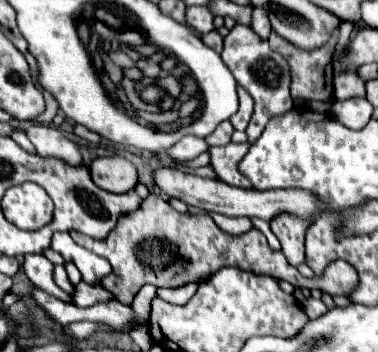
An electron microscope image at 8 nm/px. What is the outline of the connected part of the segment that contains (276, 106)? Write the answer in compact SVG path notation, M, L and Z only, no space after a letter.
M237 24L227 36L225 36L225 48L221 54L223 62L227 64L227 68L231 70L231 74L235 76L235 80L253 96L255 100L255 112L251 116L251 122L247 126L247 138L249 144L253 144L267 120L271 120L271 116L277 116L279 112L287 112L293 108L293 100L289 94L289 84L291 84L291 74L289 74L289 64L287 60L269 48L267 40L261 40L249 26Z

